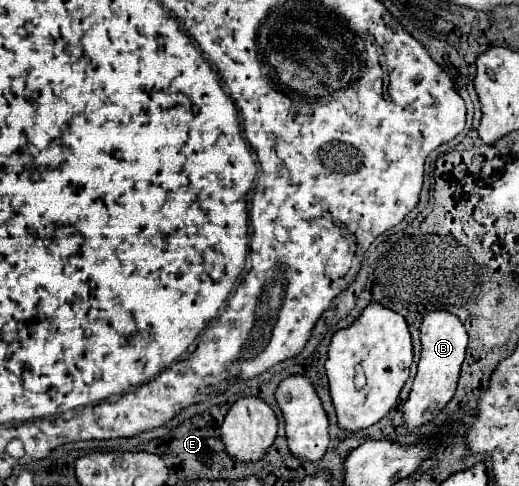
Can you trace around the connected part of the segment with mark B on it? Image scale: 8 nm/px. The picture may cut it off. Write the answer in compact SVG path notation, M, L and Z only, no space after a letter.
M429 311L421 323L421 359L417 367L417 375L413 379L413 387L409 399L403 405L405 423L409 427L417 427L429 421L439 409L443 409L455 393L461 363L465 359L467 349L467 331L457 315L449 311Z

